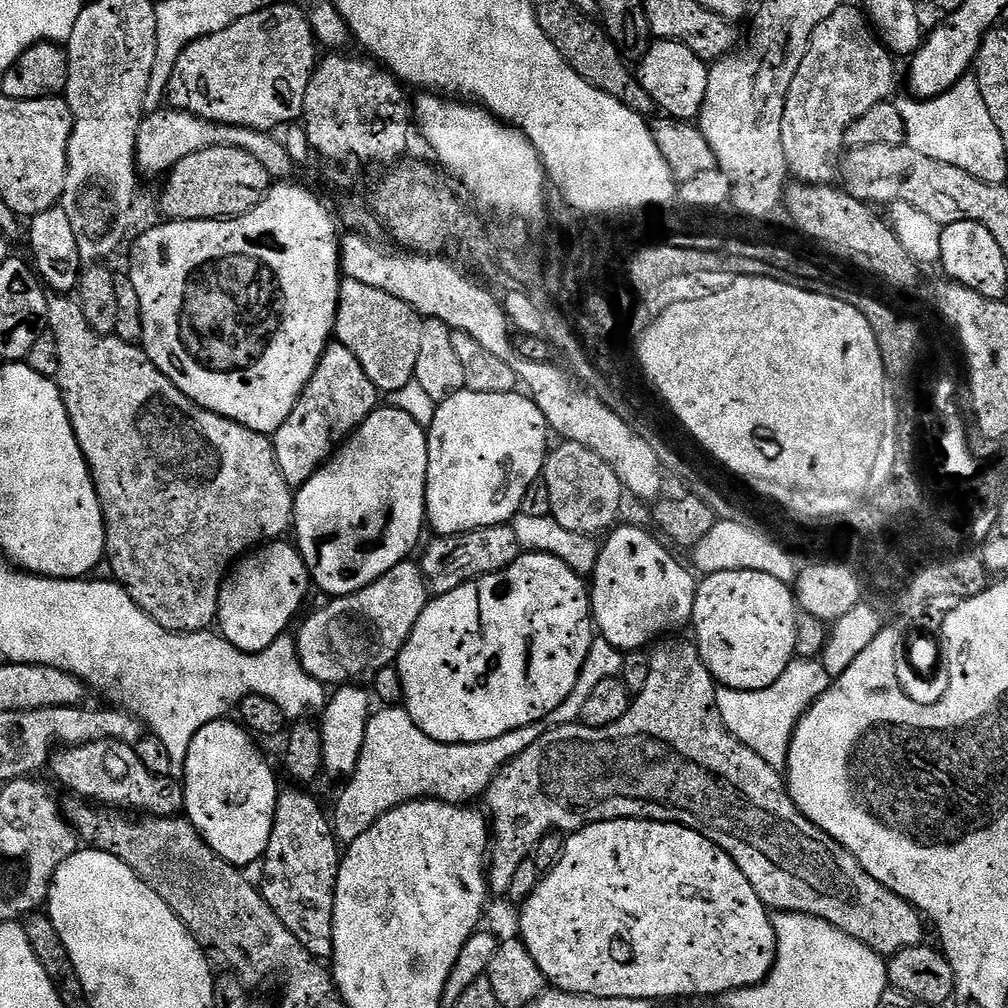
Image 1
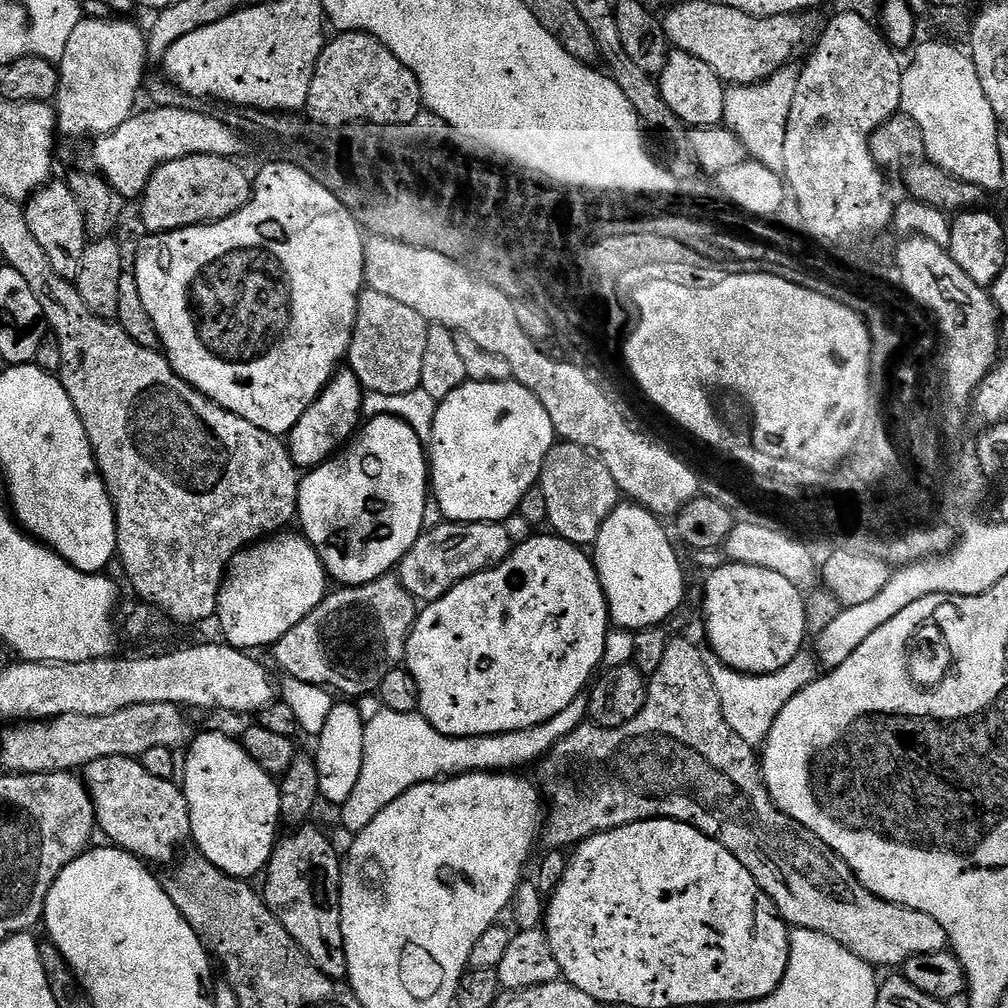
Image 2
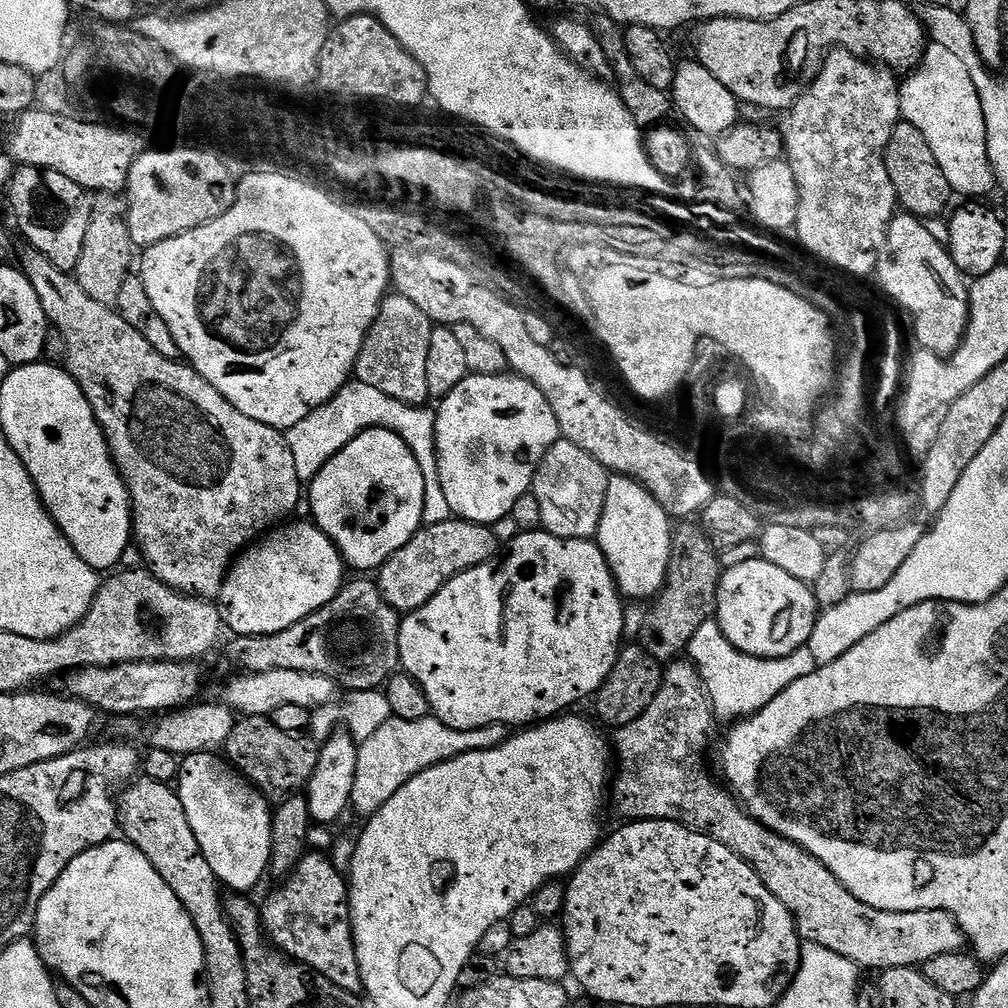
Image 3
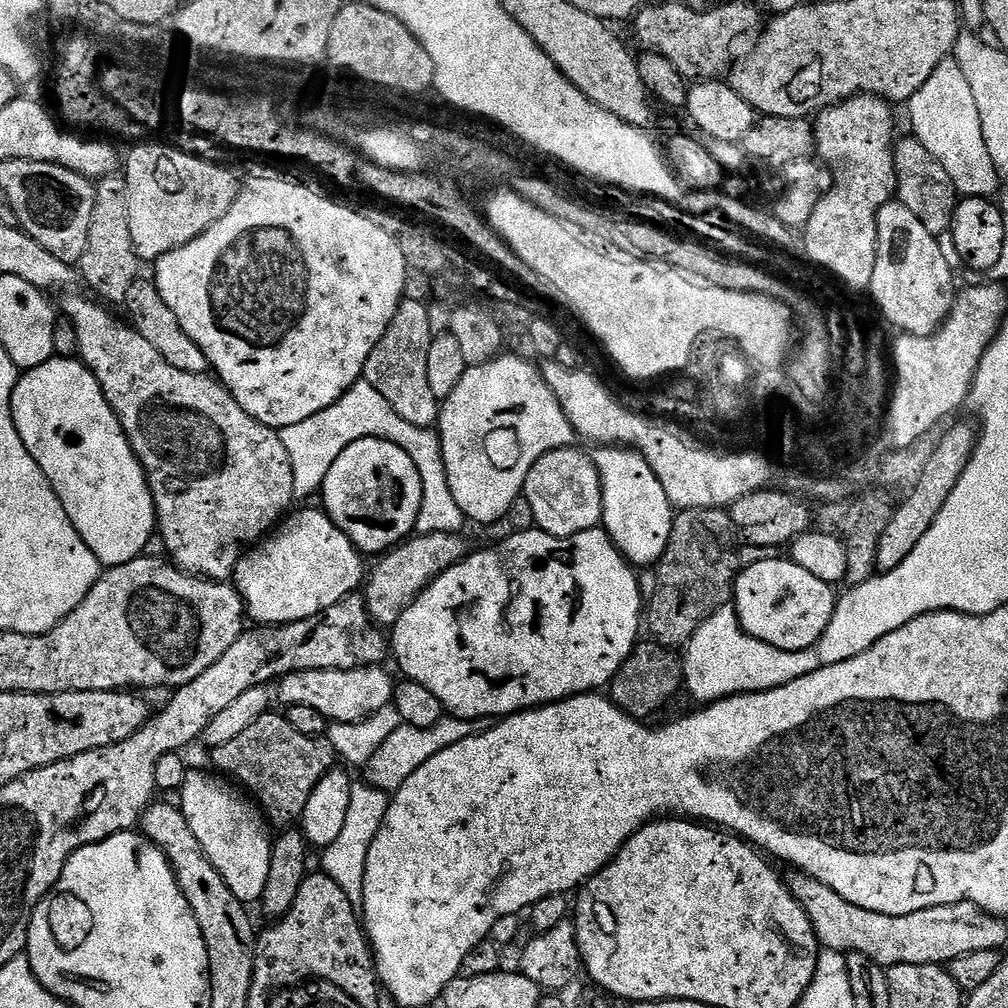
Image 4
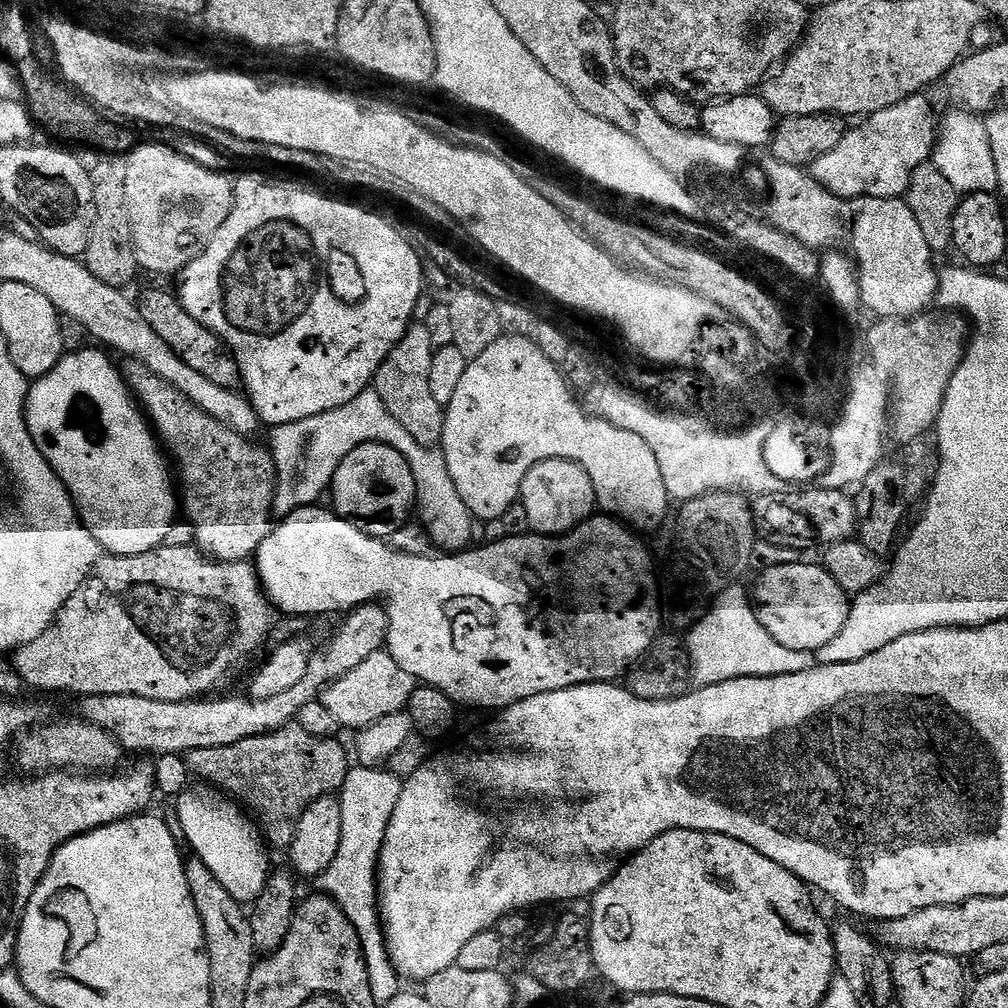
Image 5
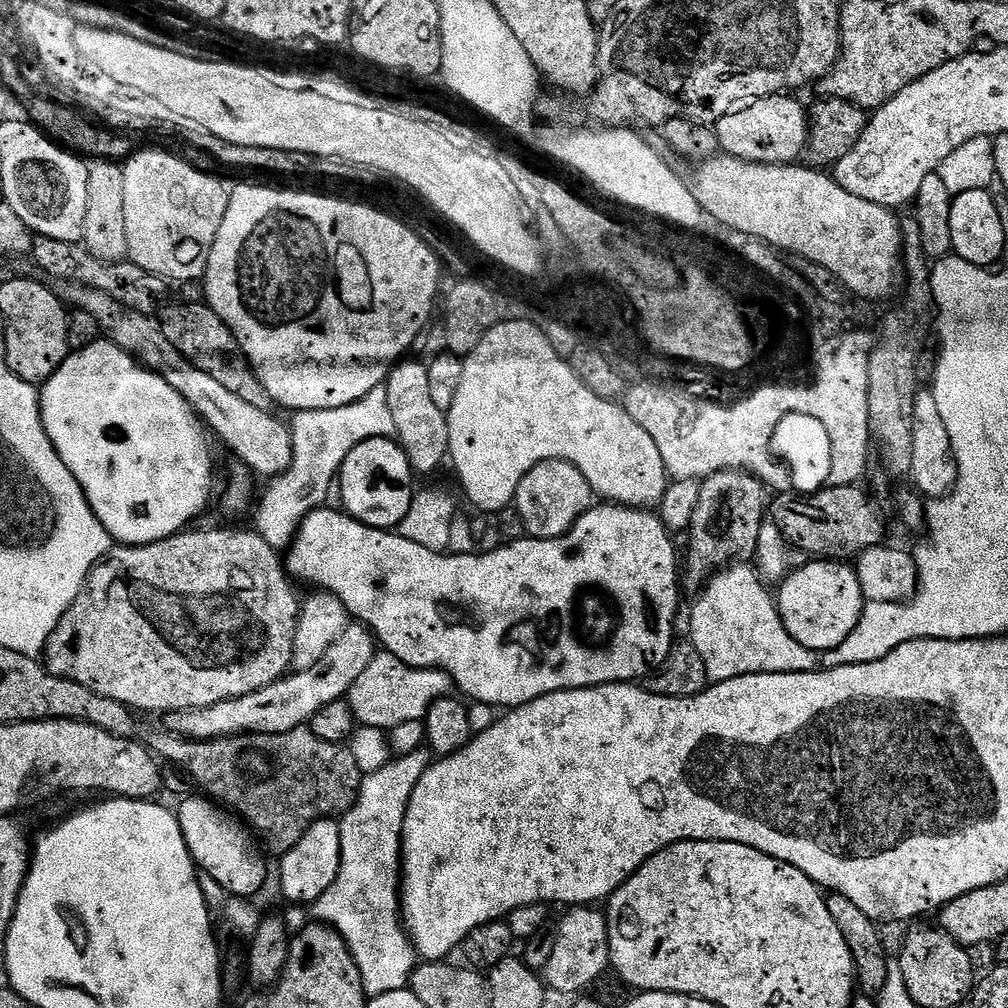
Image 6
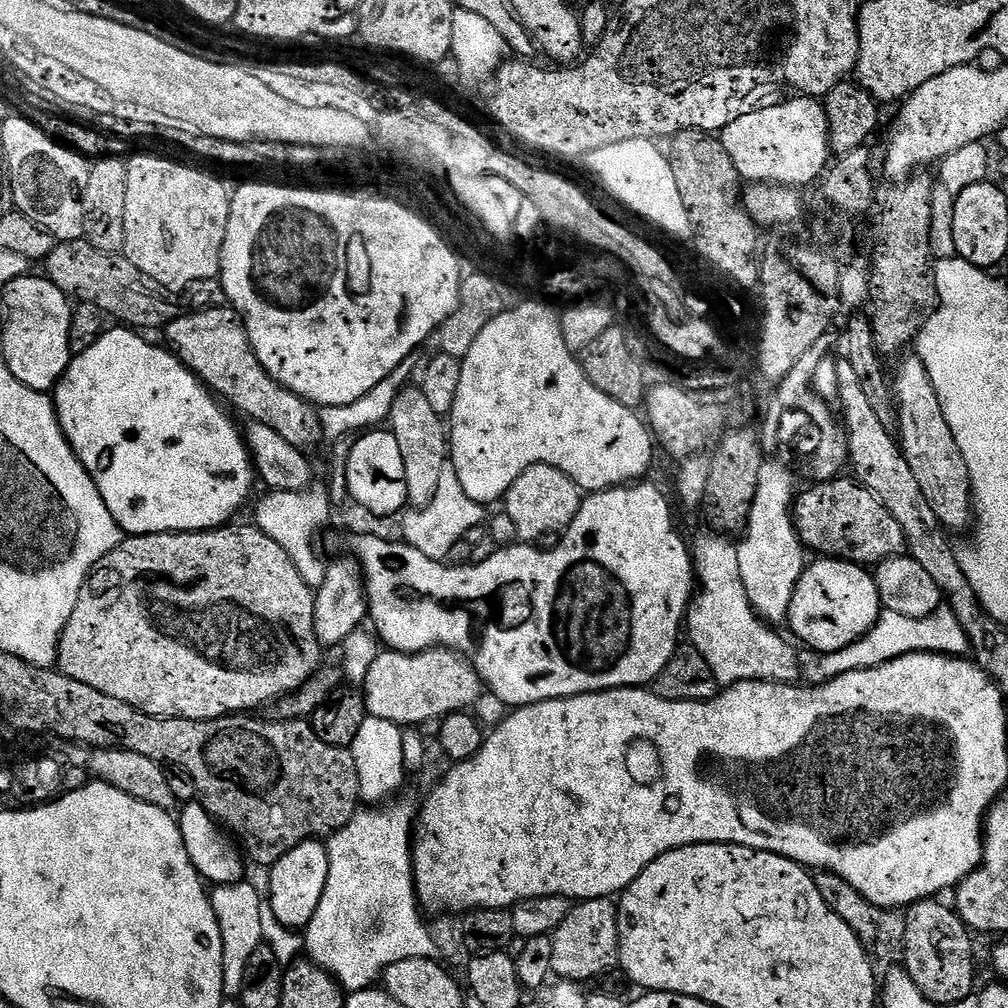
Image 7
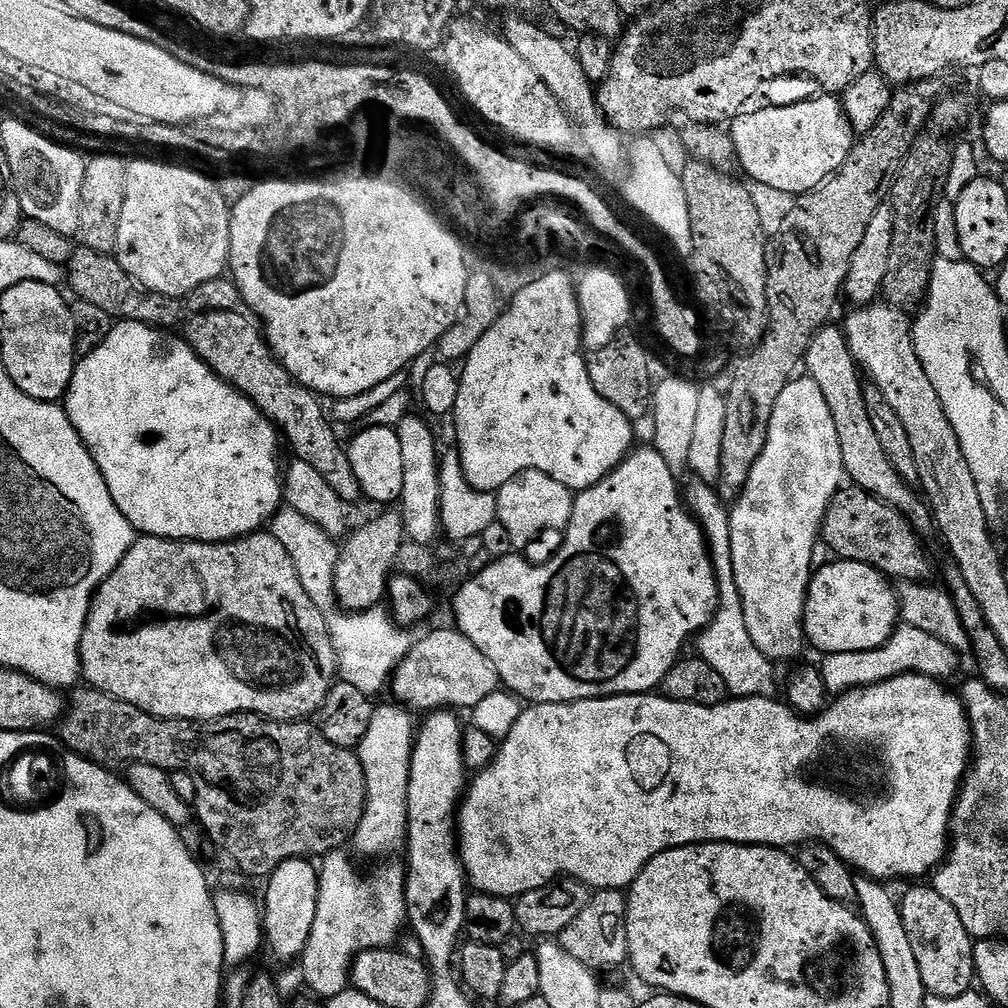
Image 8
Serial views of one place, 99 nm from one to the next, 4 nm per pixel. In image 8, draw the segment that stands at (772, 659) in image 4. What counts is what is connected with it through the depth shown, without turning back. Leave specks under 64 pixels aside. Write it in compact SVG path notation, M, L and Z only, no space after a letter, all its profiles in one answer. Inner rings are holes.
M688 474L682 480L682 499L689 512L704 532L708 542L708 552L712 556L712 565L716 571L720 602L712 621L703 632L699 633L699 659L704 660L726 682L729 693L733 697L772 696L776 688L776 672L773 661L768 659L758 646L754 646L754 638L750 638L750 630L746 630L746 618L742 610L742 598L738 594L738 586L734 578L734 562L730 550L730 512L726 502L720 497L719 491L702 478Z

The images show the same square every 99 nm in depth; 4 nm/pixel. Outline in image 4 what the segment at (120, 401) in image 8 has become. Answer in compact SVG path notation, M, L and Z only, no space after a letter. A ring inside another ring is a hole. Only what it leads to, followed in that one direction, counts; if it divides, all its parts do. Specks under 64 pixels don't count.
M53 358L42 366L27 369L17 379L12 395L14 426L34 462L42 466L42 474L50 478L58 502L70 514L74 530L90 546L94 558L104 568L122 566L145 555L148 543L157 531L156 507L150 494L144 468L132 453L126 434L110 406L98 378L78 358Z

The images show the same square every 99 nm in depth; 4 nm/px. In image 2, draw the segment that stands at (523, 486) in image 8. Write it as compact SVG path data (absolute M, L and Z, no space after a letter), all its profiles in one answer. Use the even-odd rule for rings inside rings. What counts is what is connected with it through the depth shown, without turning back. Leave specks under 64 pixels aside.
M567 442L553 443L544 459L538 487L542 494L546 494L546 514L551 531L581 546L595 545L602 522L606 522L606 518L622 500L620 488L603 462L593 453Z

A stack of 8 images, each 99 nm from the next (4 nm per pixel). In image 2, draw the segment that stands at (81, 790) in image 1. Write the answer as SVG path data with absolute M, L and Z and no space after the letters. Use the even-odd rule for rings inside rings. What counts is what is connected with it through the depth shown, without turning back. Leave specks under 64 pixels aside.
M115 756L114 758L98 758L98 762L90 762L82 770L82 779L92 799L96 811L96 827L101 833L109 836L115 847L136 856L149 865L171 865L177 859L180 847L189 843L190 810L184 797L184 789L176 780L154 778L154 774L146 771L146 766L140 764L139 759L131 756Z

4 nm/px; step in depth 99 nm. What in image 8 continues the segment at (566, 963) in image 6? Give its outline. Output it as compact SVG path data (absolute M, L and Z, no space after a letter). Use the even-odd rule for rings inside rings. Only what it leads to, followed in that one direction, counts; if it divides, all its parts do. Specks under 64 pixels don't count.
M605 888L597 891L586 910L566 926L558 937L558 943L566 950L566 954L578 958L578 962L587 968L616 968L628 960L628 898L619 888Z

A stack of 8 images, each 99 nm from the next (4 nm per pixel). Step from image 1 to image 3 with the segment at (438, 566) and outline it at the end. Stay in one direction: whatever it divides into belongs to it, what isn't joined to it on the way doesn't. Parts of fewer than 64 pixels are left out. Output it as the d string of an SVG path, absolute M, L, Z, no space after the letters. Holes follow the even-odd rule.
M459 518L424 524L414 538L410 538L410 542L406 542L406 546L402 546L402 550L395 552L378 570L380 593L394 611L401 614L416 612L458 574L497 559L502 540L500 544L499 538L492 532L495 531L489 525Z

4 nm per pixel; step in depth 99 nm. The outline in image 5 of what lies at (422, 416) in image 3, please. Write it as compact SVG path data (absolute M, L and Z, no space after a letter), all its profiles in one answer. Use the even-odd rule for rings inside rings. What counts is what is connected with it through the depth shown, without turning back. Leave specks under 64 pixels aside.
M375 391L358 394L354 402L346 402L346 406L338 406L322 414L314 414L314 418L275 425L271 432L270 451L276 463L276 497L272 511L277 517L289 516L299 508L313 507L319 501L316 499L331 489L338 466L356 448L361 448L363 444L385 444L406 458L414 474L414 508L418 516L420 512L419 523L432 539L433 545L441 553L455 554L465 551L473 543L474 517L466 502L462 502L462 494L458 494L454 478L450 478L446 454L439 447L414 442L414 437L402 427L398 418L394 418L394 414L390 414L390 410L386 410L382 398L378 398Z

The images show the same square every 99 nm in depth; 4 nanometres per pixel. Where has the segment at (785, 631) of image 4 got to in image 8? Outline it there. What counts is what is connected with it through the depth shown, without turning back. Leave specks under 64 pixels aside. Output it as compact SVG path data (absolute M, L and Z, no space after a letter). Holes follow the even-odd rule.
M853 560L831 561L815 569L804 596L804 635L820 654L865 652L883 648L898 627L898 596L889 577Z

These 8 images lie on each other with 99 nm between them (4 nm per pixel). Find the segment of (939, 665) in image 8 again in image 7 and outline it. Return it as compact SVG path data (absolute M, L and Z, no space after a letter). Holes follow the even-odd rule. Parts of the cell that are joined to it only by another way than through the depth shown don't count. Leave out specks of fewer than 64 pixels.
M941 606L936 612L921 620L906 618L903 614L884 612L861 640L837 652L825 652L819 657L821 677L831 678L863 668L877 668L911 652L938 652L941 656L964 658L969 655L970 649L958 618L954 618L947 606Z

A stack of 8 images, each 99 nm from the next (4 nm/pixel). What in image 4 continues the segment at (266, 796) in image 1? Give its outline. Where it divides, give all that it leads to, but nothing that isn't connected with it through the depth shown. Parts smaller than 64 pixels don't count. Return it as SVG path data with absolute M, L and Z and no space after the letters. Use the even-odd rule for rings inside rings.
M189 771L186 782L178 793L178 806L184 811L184 817L190 830L194 830L194 838L198 838L198 842L202 842L202 850L206 854L206 858L210 858L214 870L218 870L218 874L222 874L222 882L226 882L226 886L230 886L234 898L241 900L245 906L255 905L262 898L262 890L266 890L266 877L270 874L273 837L268 836L269 825L266 823L261 809L239 787L233 786L227 779L221 778L211 771L208 772Z

